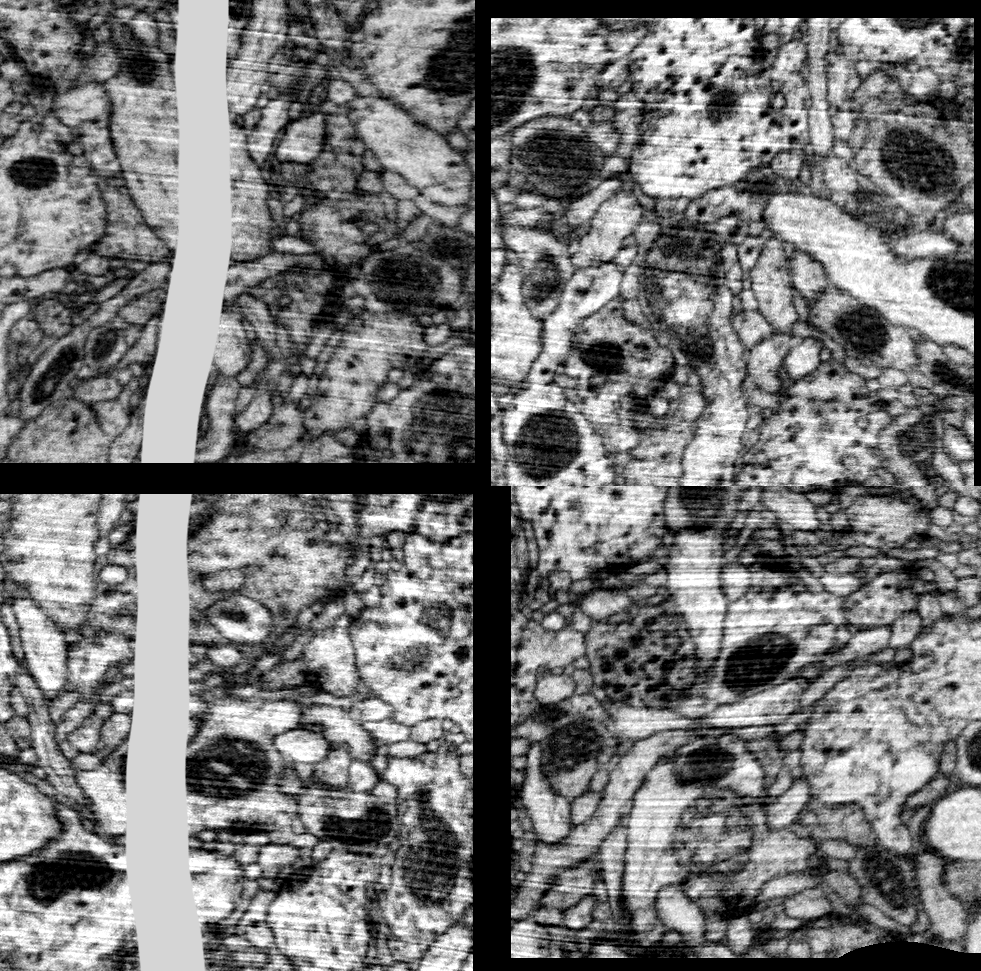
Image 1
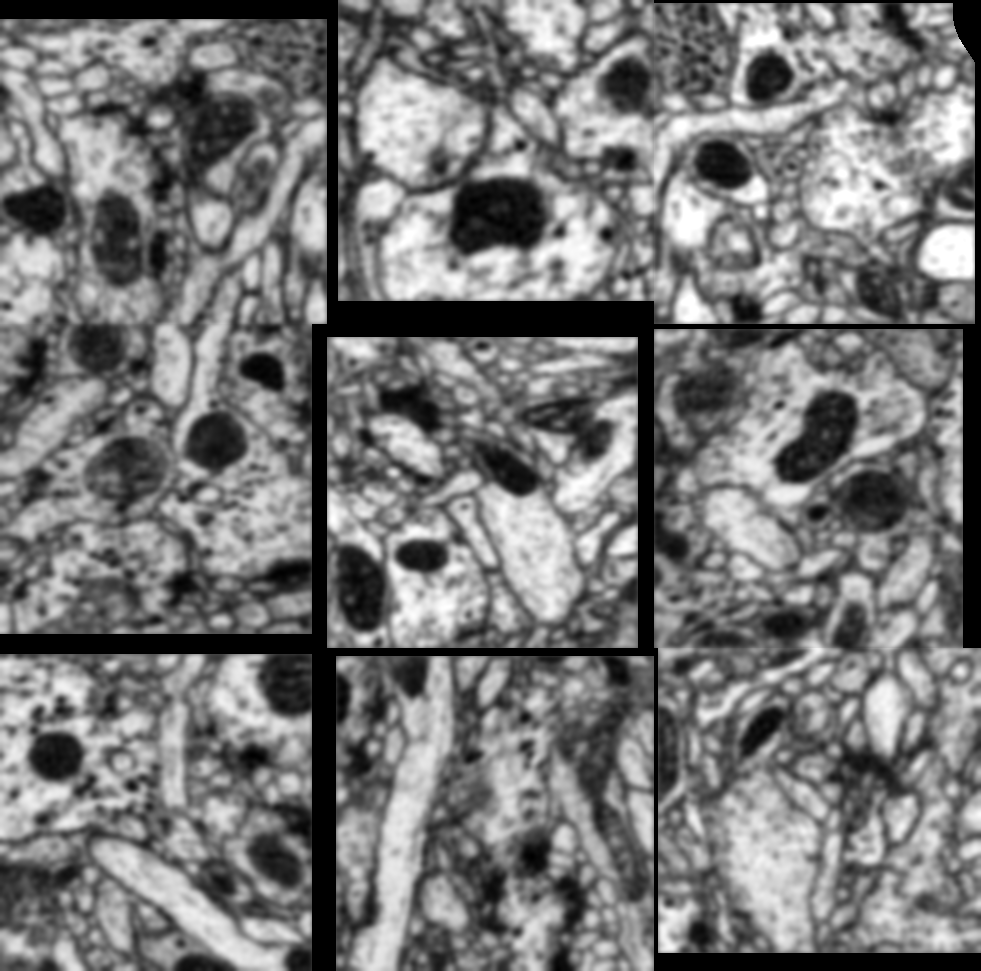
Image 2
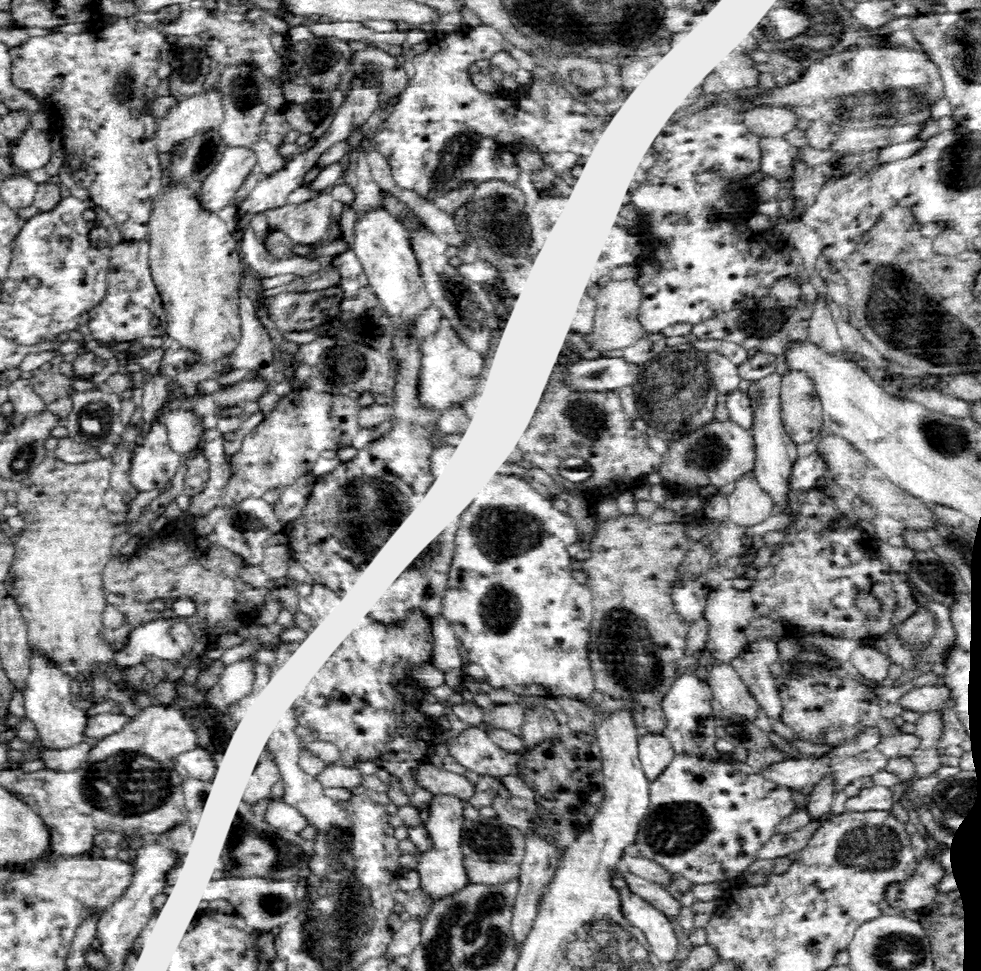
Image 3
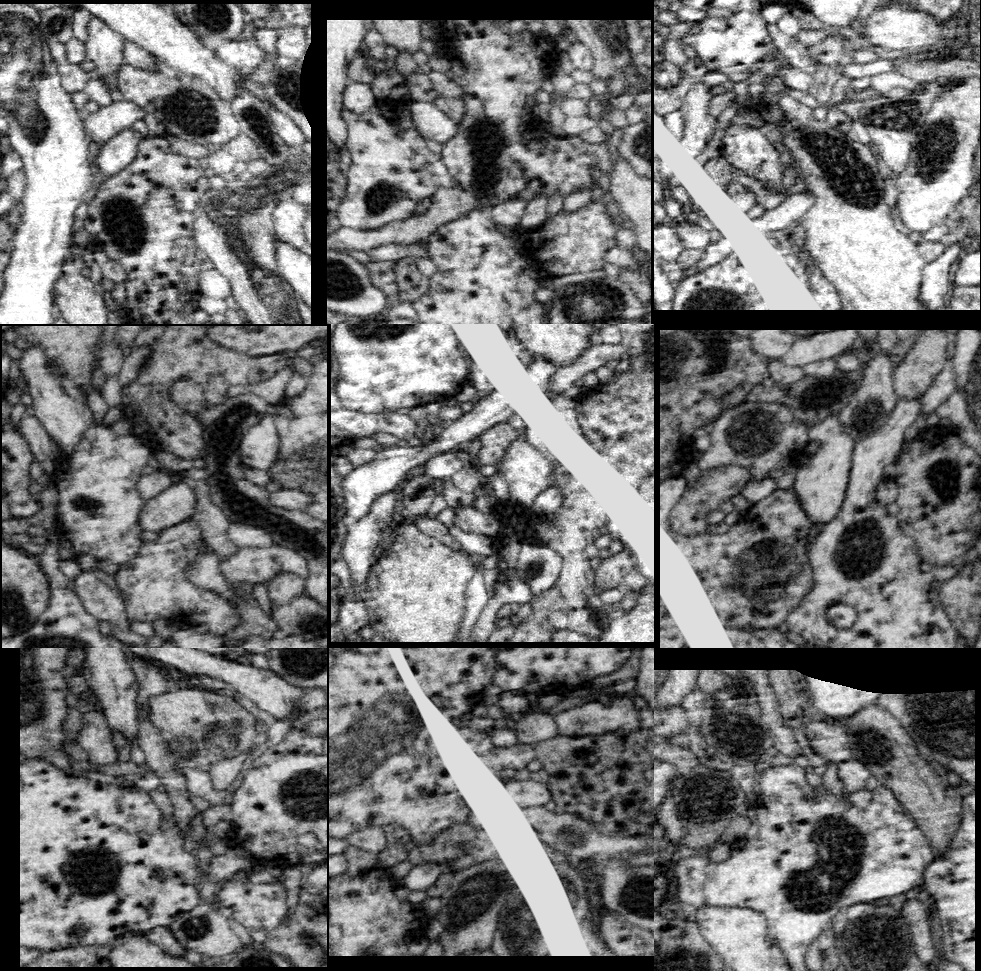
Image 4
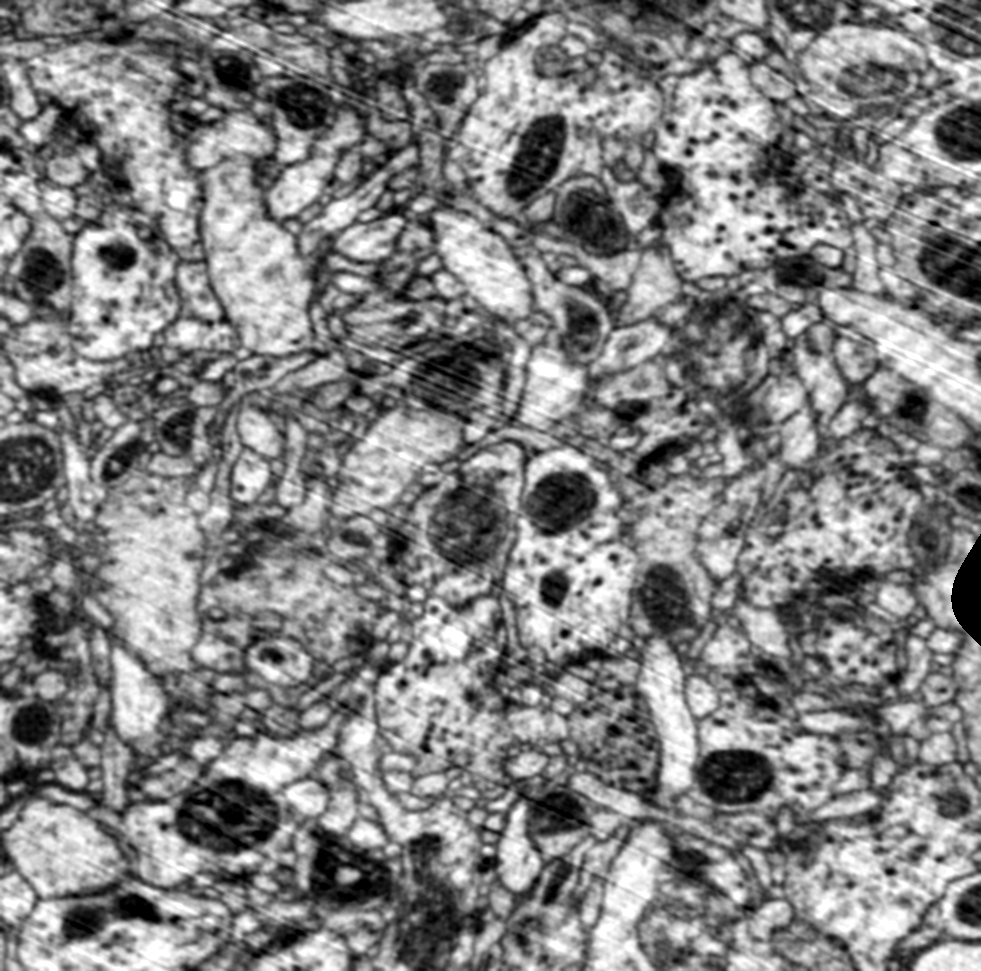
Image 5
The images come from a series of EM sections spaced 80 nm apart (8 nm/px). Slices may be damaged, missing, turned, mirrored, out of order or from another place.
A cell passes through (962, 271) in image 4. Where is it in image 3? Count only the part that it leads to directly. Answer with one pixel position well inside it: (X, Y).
(307, 222)

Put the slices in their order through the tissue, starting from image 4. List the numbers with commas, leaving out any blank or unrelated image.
4, 2, 1, 5, 3

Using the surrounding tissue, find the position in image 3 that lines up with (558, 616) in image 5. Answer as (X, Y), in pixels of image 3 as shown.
(504, 643)

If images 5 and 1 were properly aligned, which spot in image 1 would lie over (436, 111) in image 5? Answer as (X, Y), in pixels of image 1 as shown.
(340, 2)

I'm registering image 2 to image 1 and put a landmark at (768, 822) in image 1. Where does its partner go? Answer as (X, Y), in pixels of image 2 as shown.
(777, 235)

